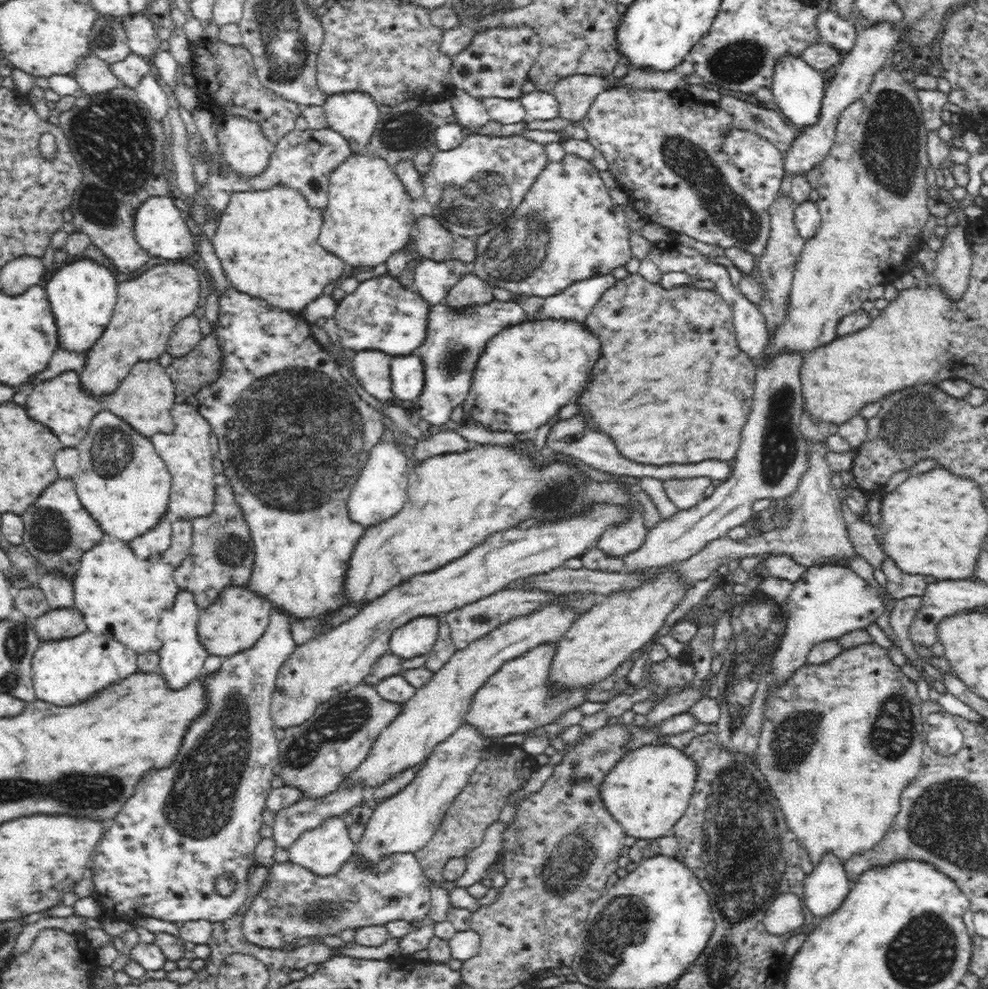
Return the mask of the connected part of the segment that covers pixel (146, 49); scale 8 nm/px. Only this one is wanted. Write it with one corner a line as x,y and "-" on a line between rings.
128,14
124,16
122,25
132,53
150,58
158,51
160,40
149,18
143,14

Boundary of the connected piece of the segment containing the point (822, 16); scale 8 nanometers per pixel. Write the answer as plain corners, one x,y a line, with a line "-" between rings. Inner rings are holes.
824,9
817,14
816,29
822,42
843,54
850,52
856,44
858,34
855,27
831,9

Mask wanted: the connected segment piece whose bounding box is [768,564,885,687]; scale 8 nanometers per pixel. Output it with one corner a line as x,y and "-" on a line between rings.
827,564
806,567
806,574
793,583
792,592
786,602
786,628
772,660
768,686
777,687
785,683
800,665
806,663
810,650
818,643
865,629
875,622
884,614
884,601
881,591
868,585
849,566

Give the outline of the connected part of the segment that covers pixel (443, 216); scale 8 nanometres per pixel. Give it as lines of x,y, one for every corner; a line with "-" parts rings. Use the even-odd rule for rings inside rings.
467,134
458,148
438,151
430,162
430,170
422,175
425,197
432,205
433,216
455,238
478,238
501,220
507,219
521,203
533,180
549,163
538,144
520,135
488,136

